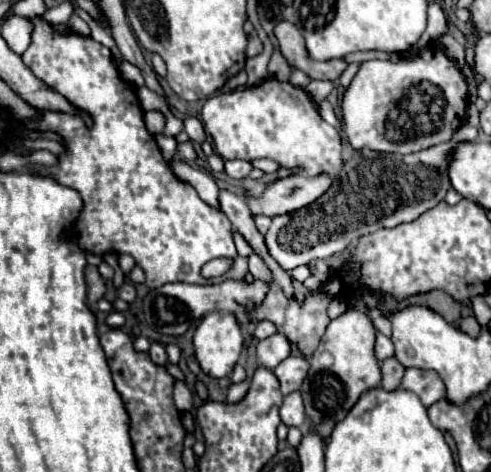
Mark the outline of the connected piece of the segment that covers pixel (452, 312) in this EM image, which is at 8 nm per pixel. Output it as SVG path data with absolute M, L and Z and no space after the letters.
M433 290L433 292L427 292L427 294L417 294L417 296L411 296L405 306L425 306L437 314L441 314L449 324L457 324L461 320L461 306L445 292L441 290Z

